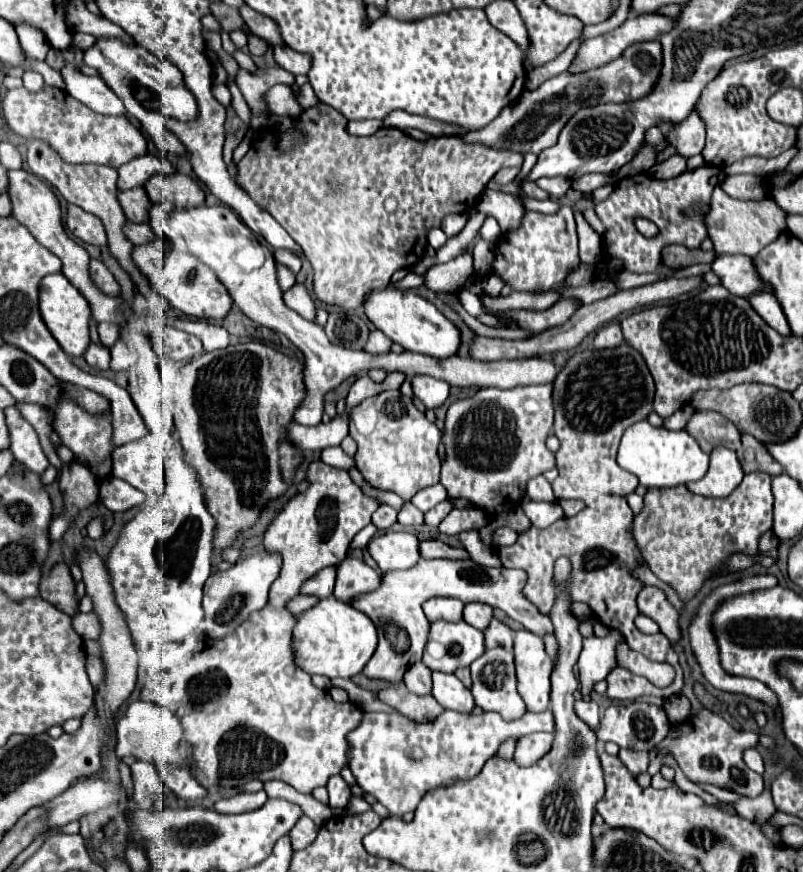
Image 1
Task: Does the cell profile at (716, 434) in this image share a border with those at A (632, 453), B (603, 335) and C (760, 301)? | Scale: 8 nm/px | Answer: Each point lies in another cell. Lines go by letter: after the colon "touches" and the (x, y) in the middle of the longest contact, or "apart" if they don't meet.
A: touches (696, 441)
B: apart
C: apart

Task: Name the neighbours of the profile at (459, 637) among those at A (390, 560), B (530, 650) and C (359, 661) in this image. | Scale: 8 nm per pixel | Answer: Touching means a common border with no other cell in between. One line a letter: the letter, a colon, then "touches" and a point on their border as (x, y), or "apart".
A: apart
B: apart
C: apart

